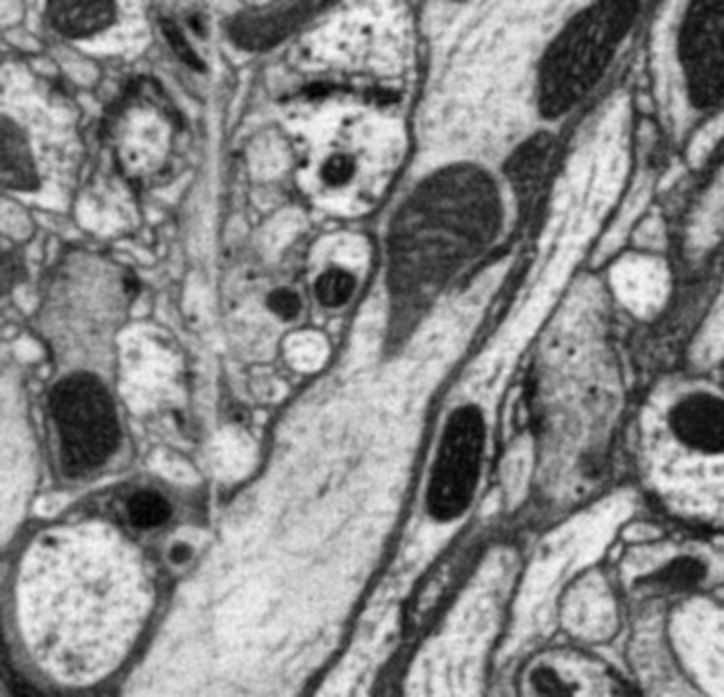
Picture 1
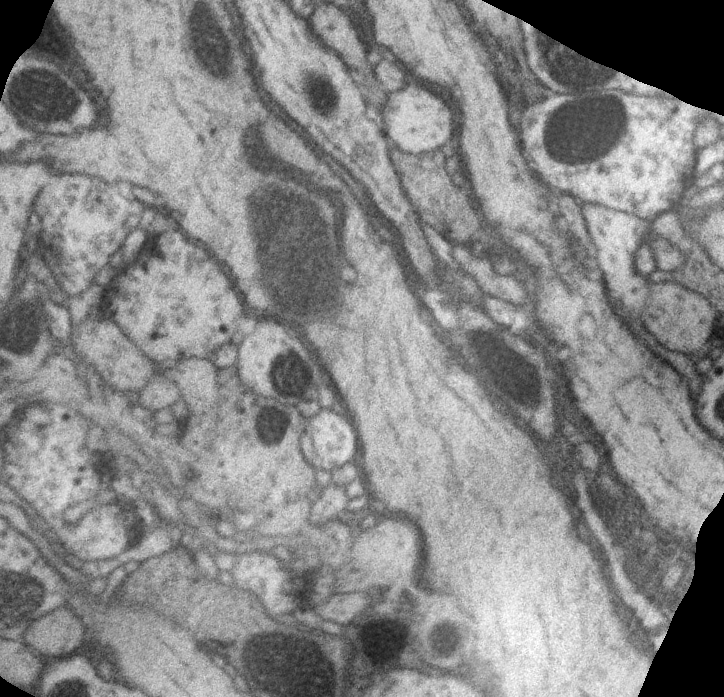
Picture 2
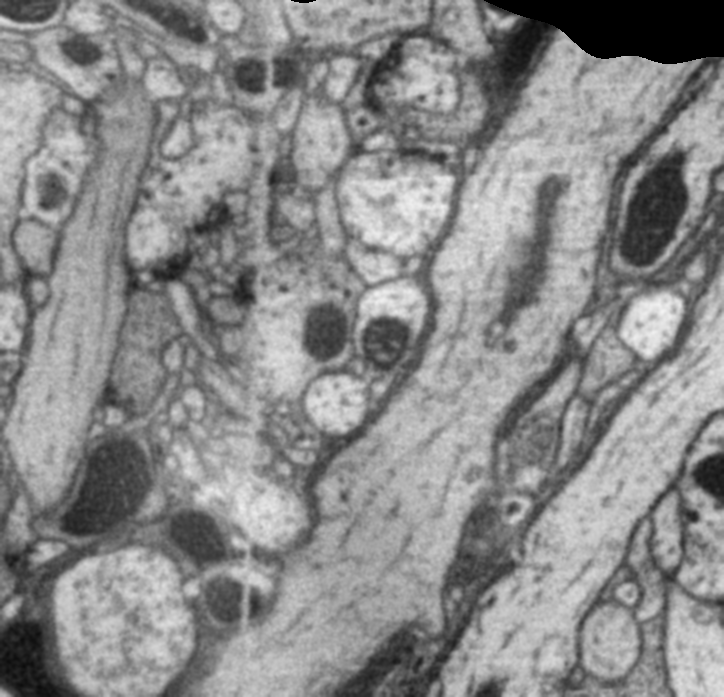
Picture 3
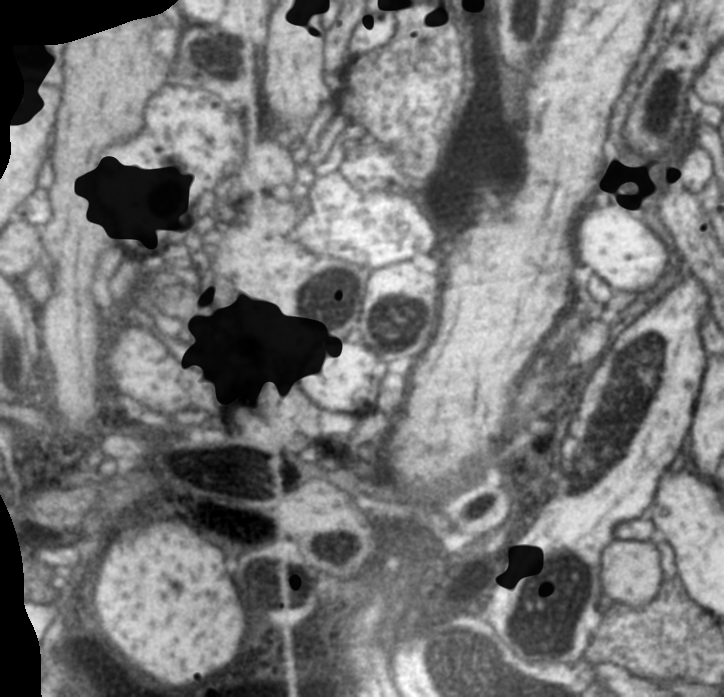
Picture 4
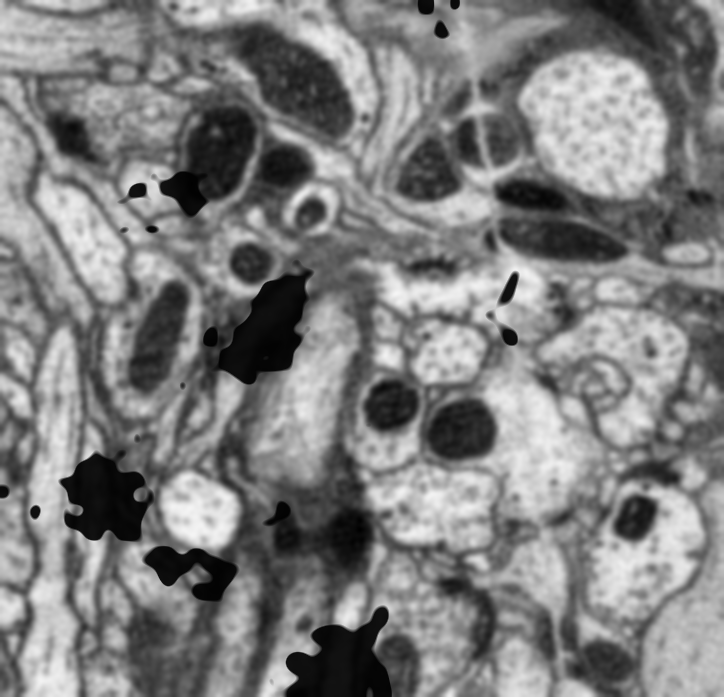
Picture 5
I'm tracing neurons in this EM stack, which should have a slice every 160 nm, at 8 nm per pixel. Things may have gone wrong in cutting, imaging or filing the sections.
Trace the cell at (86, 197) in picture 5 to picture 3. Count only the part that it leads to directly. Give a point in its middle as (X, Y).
(710, 668)

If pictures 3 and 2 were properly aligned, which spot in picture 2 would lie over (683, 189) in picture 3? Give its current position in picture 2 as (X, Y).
(296, 38)

